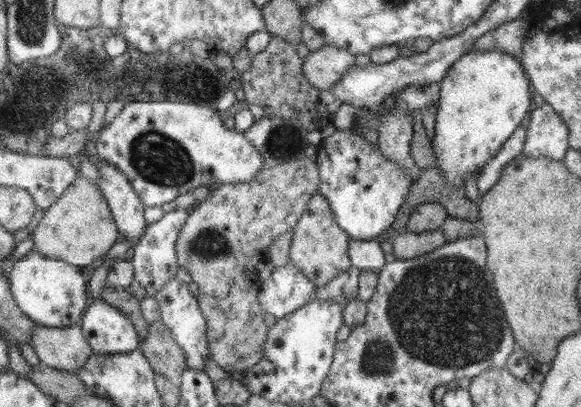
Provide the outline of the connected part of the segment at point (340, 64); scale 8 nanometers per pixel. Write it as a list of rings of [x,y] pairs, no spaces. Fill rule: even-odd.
[[[324,46],[310,52],[304,59],[303,73],[316,89],[330,90],[354,65],[354,61],[355,56],[352,53],[344,49]]]

